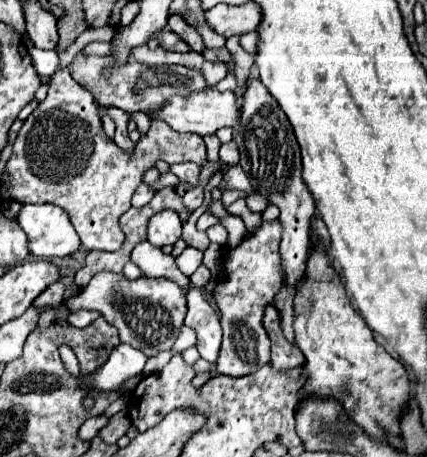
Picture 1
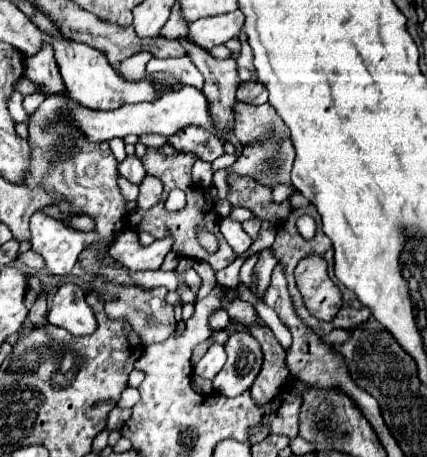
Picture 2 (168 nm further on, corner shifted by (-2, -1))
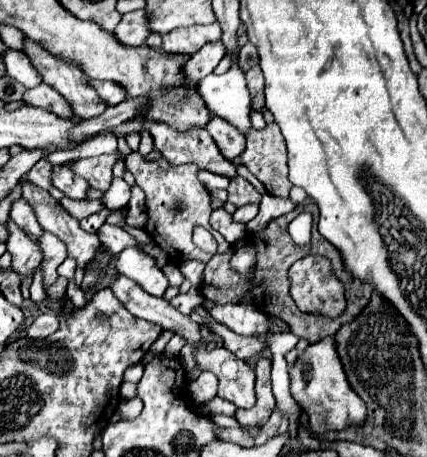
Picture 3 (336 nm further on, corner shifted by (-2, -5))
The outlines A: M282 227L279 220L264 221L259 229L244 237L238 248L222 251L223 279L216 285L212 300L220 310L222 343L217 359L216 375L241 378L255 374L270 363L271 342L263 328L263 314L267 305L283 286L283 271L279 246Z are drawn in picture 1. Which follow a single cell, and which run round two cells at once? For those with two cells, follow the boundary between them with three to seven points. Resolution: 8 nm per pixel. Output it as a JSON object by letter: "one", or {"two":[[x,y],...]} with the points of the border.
{"A":"one"}

